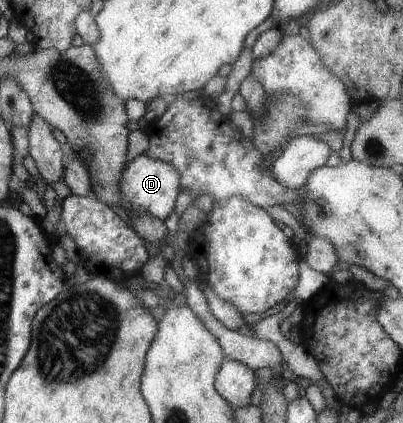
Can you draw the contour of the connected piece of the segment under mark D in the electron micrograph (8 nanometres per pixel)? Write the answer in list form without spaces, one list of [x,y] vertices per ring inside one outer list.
[[[139,155],[127,164],[121,181],[118,183],[119,193],[123,195],[121,206],[130,214],[147,213],[161,221],[165,221],[174,211],[176,200],[180,194],[180,176],[173,165],[165,161],[151,159],[147,155]]]

